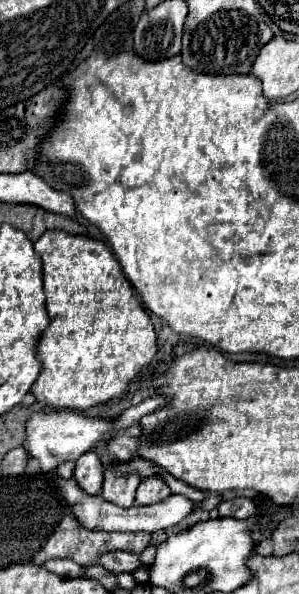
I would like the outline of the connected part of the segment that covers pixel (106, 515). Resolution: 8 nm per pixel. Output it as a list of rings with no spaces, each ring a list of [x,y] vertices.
[[[54,476],[54,482],[56,482],[62,498],[74,508],[74,516],[80,520],[80,524],[84,524],[84,528],[90,528],[90,530],[106,530],[106,532],[114,532],[114,530],[138,532],[138,530],[144,530],[144,532],[156,532],[156,530],[162,530],[162,528],[176,526],[194,508],[194,502],[188,500],[186,496],[180,496],[180,494],[172,494],[166,500],[156,502],[156,504],[148,504],[148,506],[118,508],[116,504],[110,504],[110,502],[102,500],[102,496],[88,496],[74,480],[62,480],[62,478]]]

